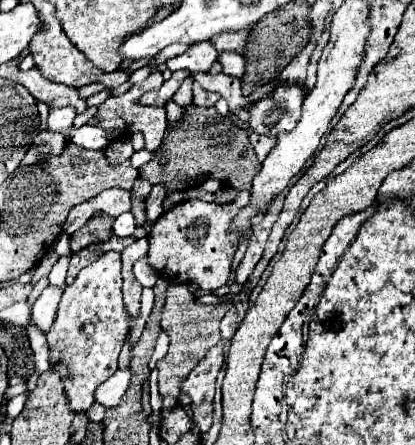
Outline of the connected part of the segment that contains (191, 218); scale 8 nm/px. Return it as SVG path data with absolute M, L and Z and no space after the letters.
M240 191L238 197L226 205L206 203L202 199L190 199L190 201L178 203L172 209L164 211L158 217L158 221L152 223L152 229L148 233L148 243L150 243L148 265L172 283L196 283L200 289L206 289L206 291L226 285L228 275L230 275L232 255L234 255L234 237L228 235L228 227L230 227L230 221L234 219L234 215L238 213L238 209L248 203L248 195L250 195L248 191Z

